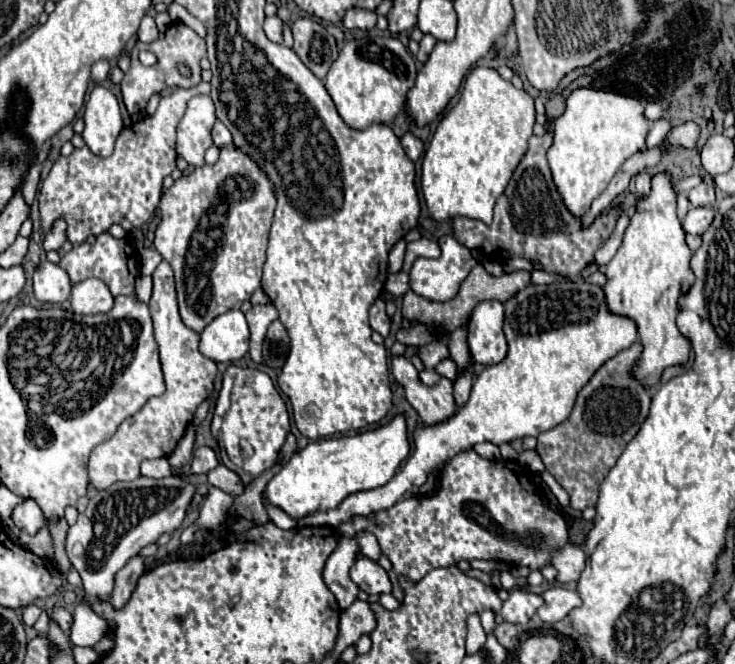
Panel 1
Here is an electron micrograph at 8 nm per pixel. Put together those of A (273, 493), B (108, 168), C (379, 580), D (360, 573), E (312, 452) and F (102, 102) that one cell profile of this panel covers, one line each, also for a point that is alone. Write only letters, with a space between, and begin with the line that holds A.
A E
B
C D
F

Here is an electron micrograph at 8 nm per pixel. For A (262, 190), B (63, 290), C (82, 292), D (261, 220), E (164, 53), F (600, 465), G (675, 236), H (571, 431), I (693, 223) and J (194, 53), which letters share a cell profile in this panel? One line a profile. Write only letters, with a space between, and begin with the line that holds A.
A D
B
C
E J
F H
G
I

